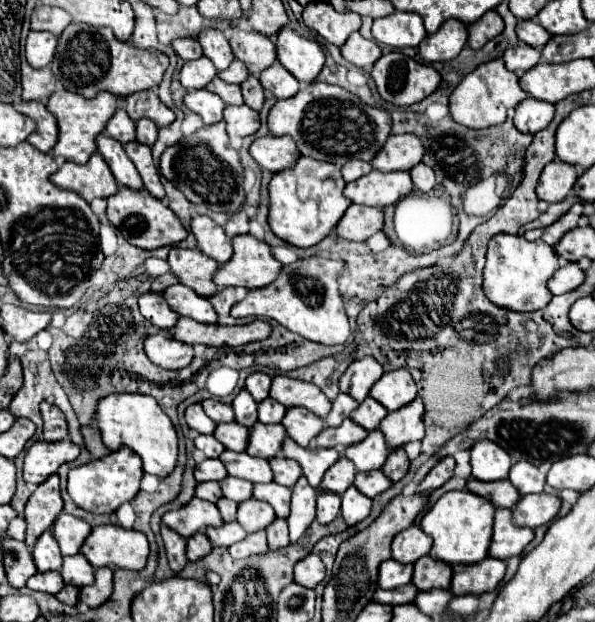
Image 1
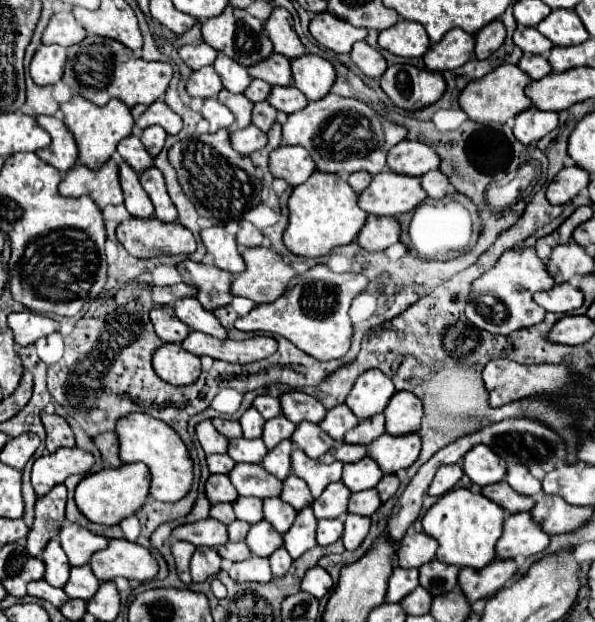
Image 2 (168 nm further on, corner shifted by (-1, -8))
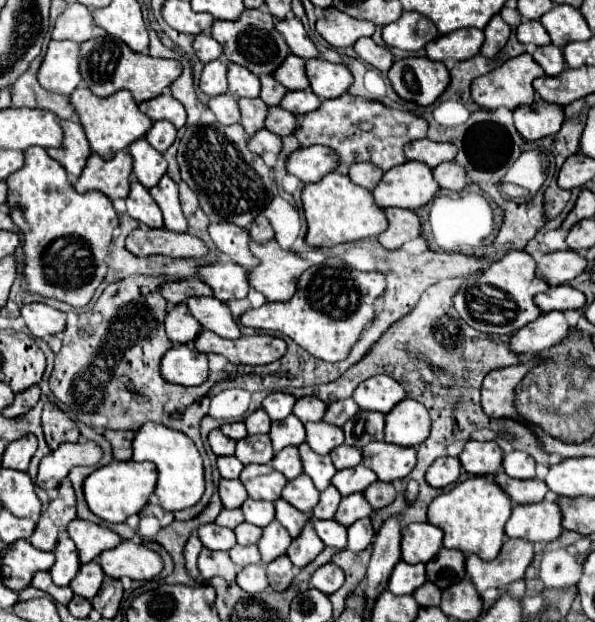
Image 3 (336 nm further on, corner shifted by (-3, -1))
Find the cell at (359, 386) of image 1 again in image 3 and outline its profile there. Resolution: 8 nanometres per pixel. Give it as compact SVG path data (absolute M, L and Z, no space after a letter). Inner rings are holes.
M377 374L377 376L367 378L353 392L353 400L357 402L359 408L377 410L383 414L387 414L403 398L405 398L403 386L385 374Z

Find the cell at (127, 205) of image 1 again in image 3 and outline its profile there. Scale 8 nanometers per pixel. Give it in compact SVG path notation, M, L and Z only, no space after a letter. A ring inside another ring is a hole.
M139 224L127 236L127 250L135 256L173 256L173 258L201 258L207 254L203 240L199 240L193 232L173 232L165 226L149 228Z

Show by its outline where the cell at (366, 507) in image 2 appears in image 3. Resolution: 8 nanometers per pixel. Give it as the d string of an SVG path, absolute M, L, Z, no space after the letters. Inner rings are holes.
M357 492L357 494L349 494L349 496L345 496L341 500L335 518L343 526L349 526L349 524L353 524L353 522L369 516L371 512L373 512L373 508L369 508L369 502L363 496L363 492Z

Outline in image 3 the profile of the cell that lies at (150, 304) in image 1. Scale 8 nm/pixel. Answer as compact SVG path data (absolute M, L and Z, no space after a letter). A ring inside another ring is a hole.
M179 304L167 310L165 332L173 344L185 344L185 342L195 340L199 330L201 330L201 324L189 314L185 304Z

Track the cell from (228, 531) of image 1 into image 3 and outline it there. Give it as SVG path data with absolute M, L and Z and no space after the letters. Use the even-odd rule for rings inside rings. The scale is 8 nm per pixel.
M235 544L235 546L229 550L229 556L231 556L231 560L235 562L237 568L247 566L247 564L257 564L257 562L261 562L259 550L257 550L255 544L253 544L253 546L241 546L241 544Z

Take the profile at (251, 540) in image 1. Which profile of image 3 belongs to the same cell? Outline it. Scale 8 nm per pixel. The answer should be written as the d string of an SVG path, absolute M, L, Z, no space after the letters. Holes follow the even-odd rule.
M249 564L245 566L235 582L249 594L259 594L263 590L269 588L269 582L267 582L267 572L265 572L265 566L263 564Z

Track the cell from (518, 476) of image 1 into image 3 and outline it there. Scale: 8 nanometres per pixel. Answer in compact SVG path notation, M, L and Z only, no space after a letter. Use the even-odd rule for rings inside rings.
M513 450L503 456L503 470L511 478L519 478L519 480L529 480L529 478L537 476L535 460L527 452L519 452L519 450Z

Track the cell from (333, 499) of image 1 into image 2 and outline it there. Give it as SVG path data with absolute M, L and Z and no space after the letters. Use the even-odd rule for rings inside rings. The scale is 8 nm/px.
M321 519L317 525L317 543L331 545L341 539L341 533L343 533L341 519Z

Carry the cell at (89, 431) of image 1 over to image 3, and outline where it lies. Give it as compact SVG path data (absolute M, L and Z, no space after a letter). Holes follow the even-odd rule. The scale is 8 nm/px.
M105 430L103 436L109 440L115 460L129 460L131 458L133 432L129 432L129 430Z

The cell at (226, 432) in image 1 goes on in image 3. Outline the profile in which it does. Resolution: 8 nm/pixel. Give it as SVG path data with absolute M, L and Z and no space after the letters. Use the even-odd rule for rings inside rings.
M255 434L255 436L245 436L237 440L237 450L235 456L243 464L267 464L273 458L273 446L267 434Z

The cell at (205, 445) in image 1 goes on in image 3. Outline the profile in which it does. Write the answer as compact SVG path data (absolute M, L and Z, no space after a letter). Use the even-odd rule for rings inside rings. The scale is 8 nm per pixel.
M219 456L217 458L217 468L223 478L239 478L243 464L235 456Z

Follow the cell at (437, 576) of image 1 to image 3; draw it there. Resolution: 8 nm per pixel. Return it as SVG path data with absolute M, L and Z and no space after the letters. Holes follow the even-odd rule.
M441 548L439 554L425 564L427 580L437 588L445 590L453 586L453 582L461 582L465 578L465 556L461 550Z

